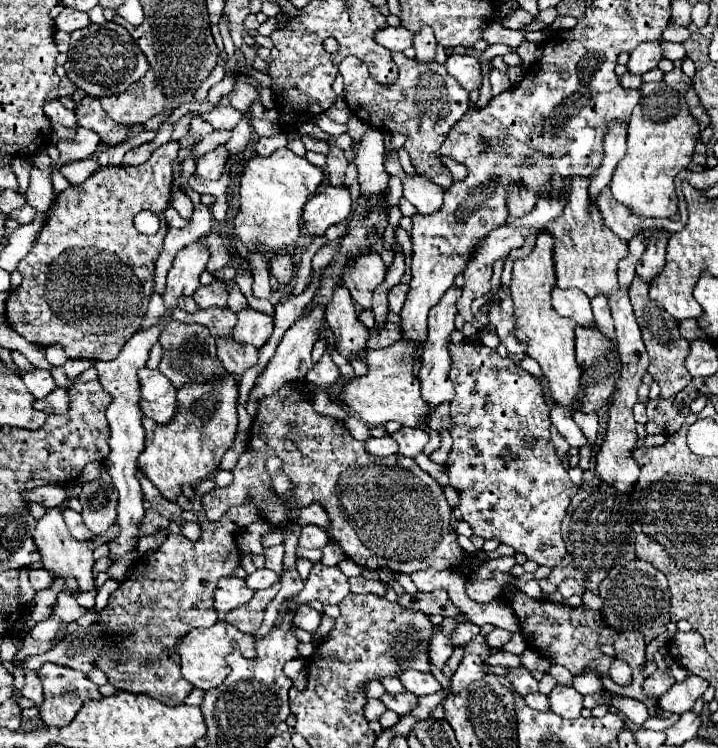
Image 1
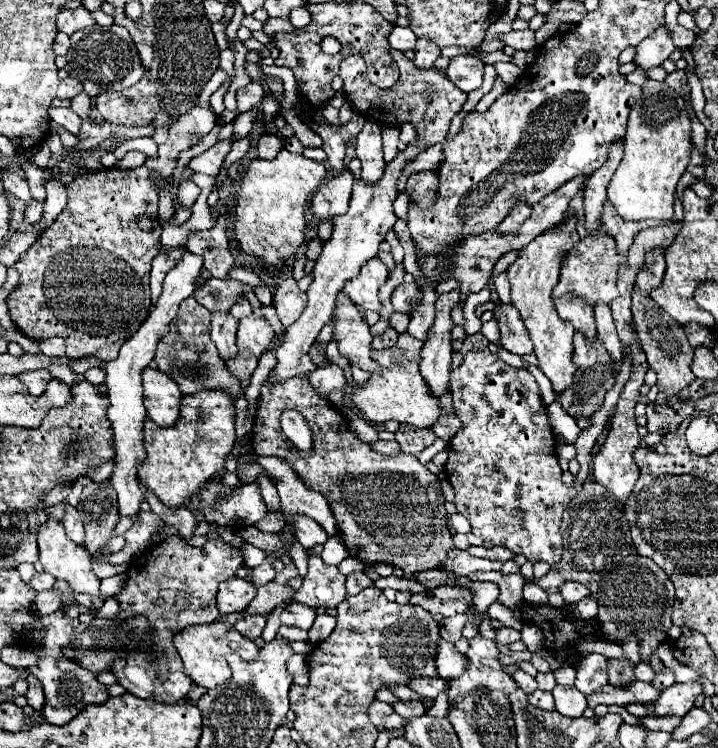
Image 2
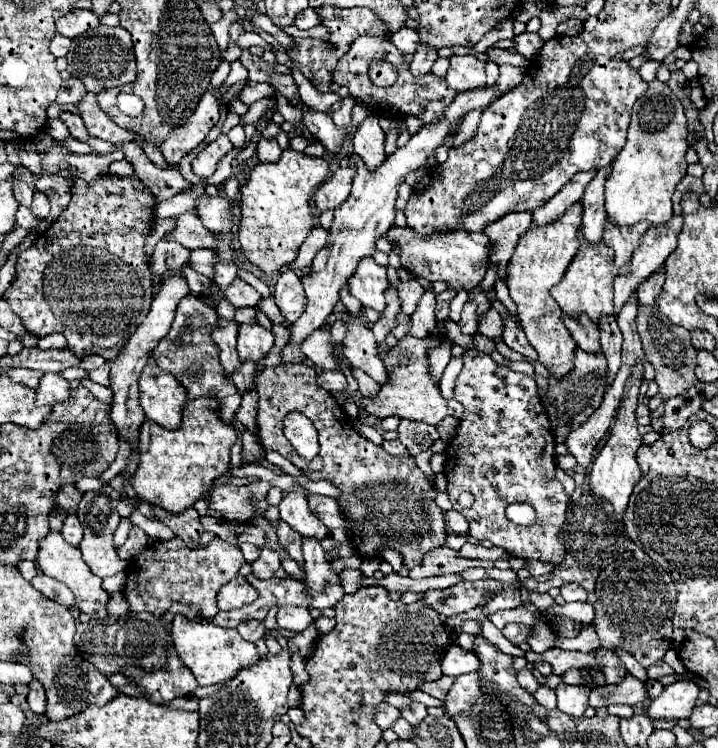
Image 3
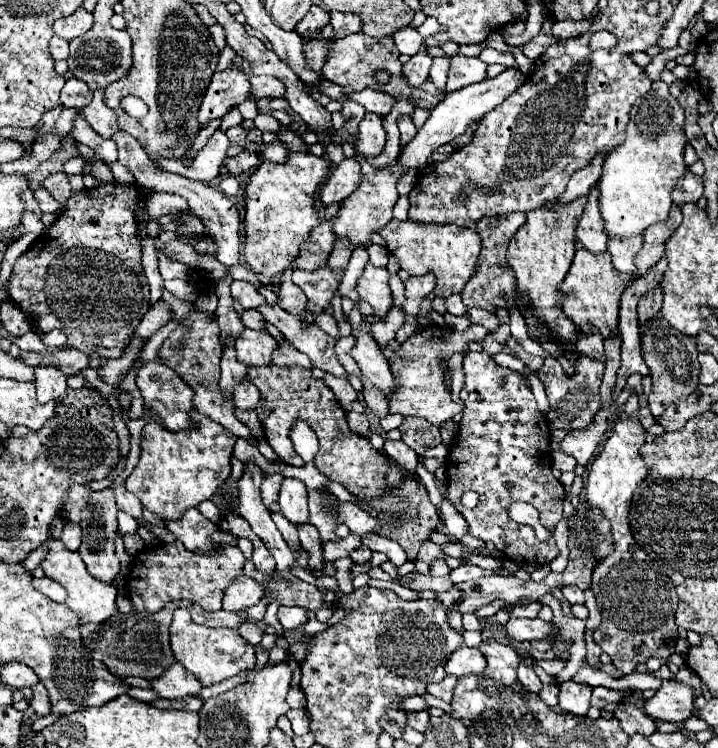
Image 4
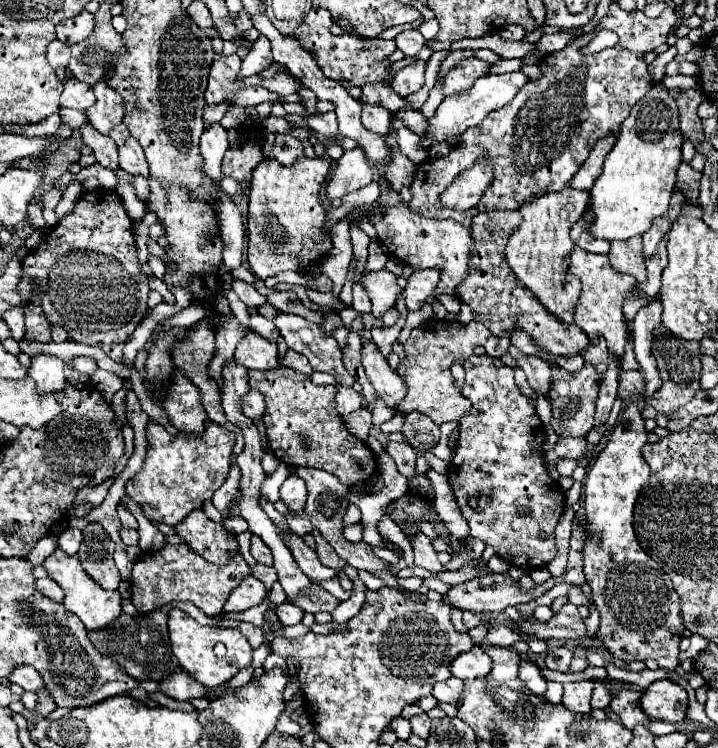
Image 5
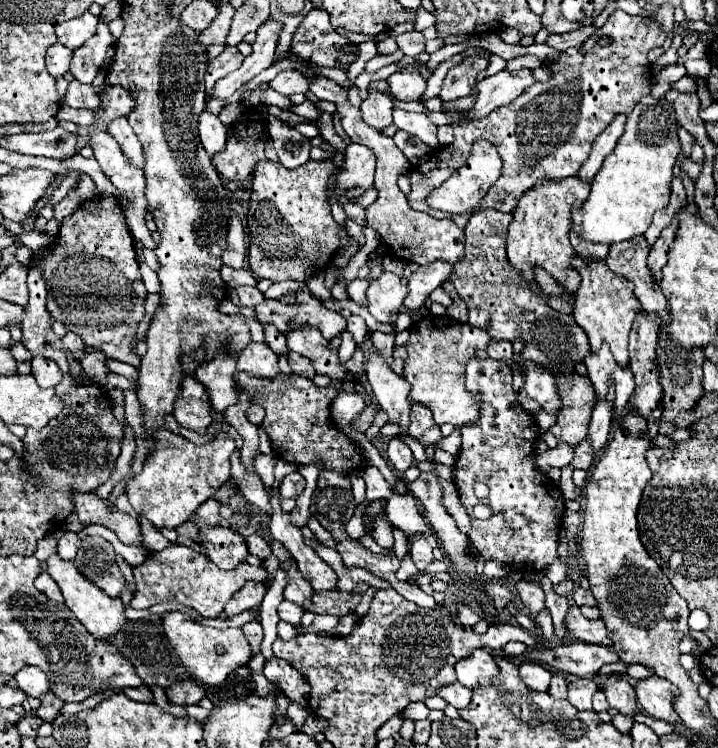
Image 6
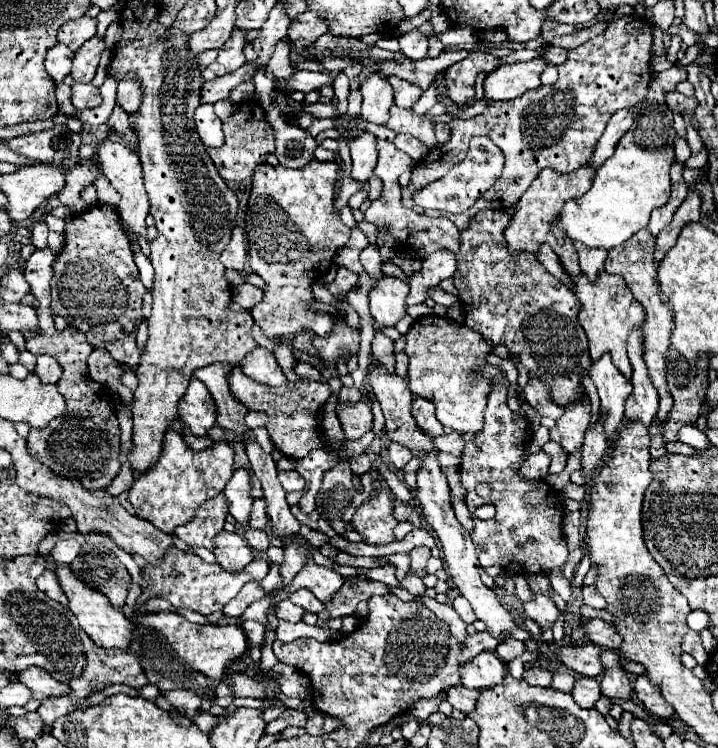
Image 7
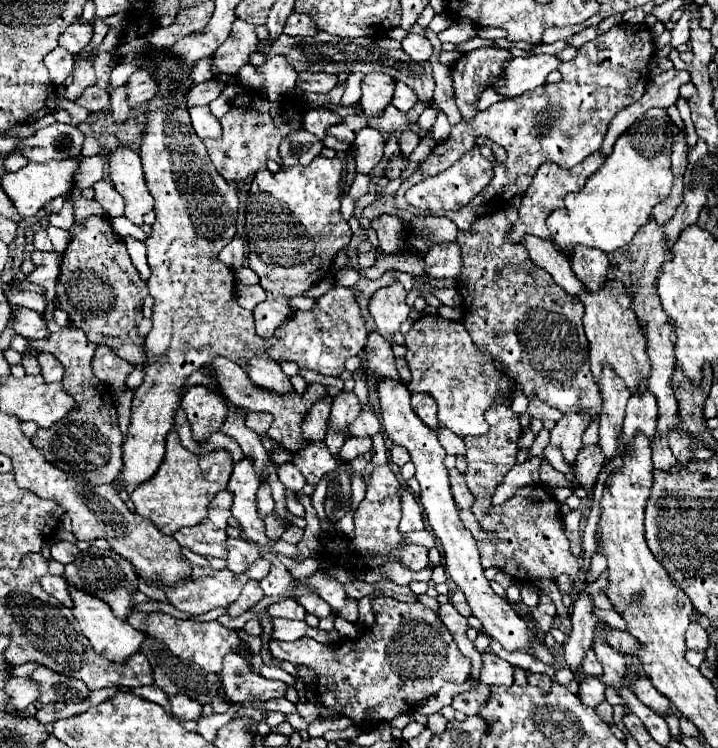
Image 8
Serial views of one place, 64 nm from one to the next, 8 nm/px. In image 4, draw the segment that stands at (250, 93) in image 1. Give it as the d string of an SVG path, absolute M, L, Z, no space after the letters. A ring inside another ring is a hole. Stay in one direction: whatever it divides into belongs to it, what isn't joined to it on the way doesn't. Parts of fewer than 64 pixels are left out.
M250 76L250 84L252 84L252 92L256 92L256 100L264 96L282 98L286 94L284 82L280 82L274 76Z

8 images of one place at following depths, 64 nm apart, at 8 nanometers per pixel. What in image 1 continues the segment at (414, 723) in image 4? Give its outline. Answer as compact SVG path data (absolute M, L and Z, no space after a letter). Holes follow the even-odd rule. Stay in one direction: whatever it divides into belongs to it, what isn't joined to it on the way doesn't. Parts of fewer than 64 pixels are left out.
M404 692L404 694L400 694L400 696L386 694L386 696L382 698L382 702L386 704L386 708L394 710L394 712L400 714L400 716L410 714L410 712L418 706L418 698L416 698L412 692Z

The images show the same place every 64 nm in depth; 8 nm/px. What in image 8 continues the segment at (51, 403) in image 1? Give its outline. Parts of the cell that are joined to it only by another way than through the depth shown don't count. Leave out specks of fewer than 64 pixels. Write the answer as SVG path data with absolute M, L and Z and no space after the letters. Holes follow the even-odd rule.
M40 352L38 362L40 362L40 368L42 368L44 380L48 380L48 382L60 382L62 380L64 366L50 352Z

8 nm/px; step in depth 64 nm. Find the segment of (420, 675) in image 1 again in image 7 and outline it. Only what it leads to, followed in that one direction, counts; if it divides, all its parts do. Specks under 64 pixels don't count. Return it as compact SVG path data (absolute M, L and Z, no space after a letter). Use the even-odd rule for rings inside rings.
M464 686L448 688L448 702L462 714L470 714L476 708L478 696L480 696L480 690L468 690Z

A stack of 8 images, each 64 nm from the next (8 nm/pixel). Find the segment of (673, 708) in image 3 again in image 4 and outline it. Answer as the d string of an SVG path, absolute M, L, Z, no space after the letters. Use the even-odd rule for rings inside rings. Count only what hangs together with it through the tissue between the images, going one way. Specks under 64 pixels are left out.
M664 682L652 698L644 700L644 710L652 720L664 720L680 724L690 716L694 704L694 692L686 684Z

